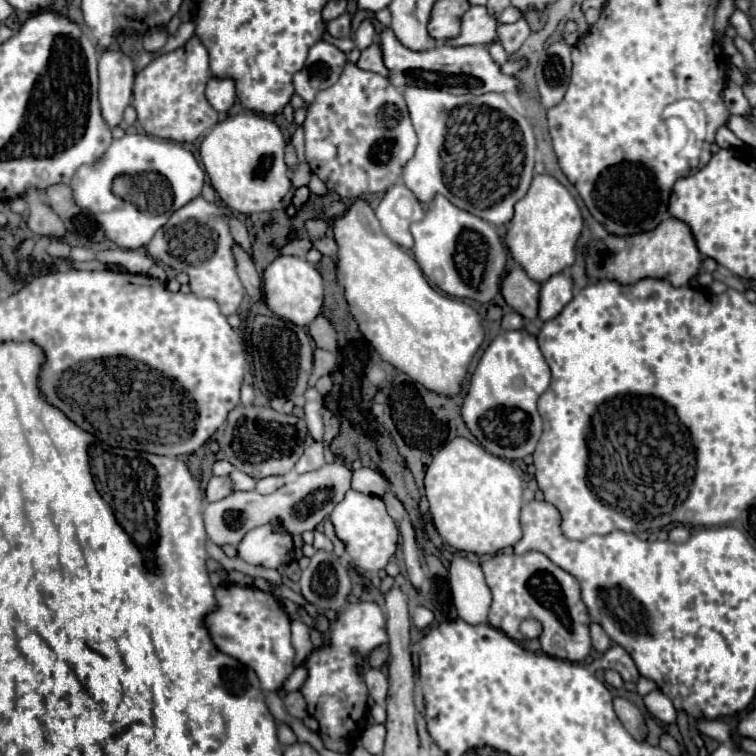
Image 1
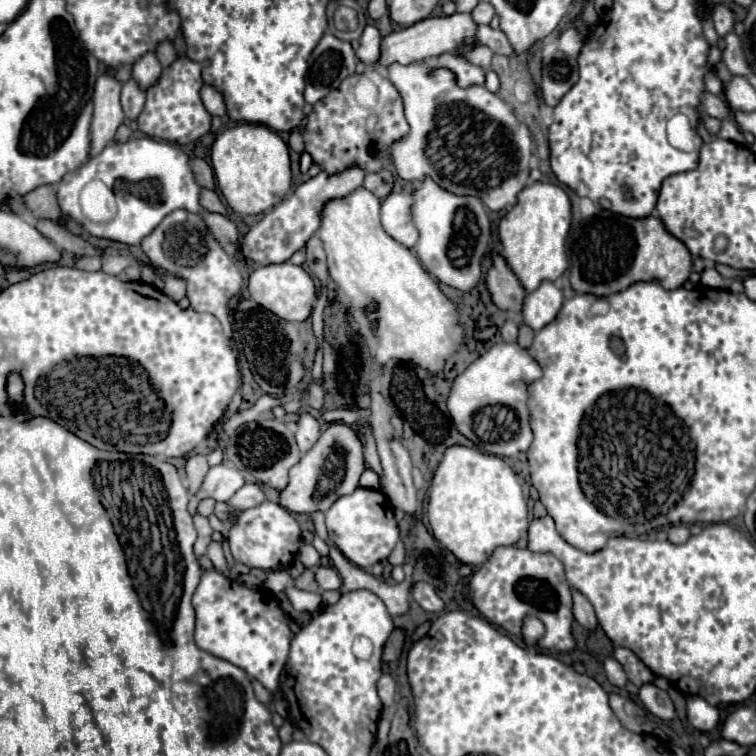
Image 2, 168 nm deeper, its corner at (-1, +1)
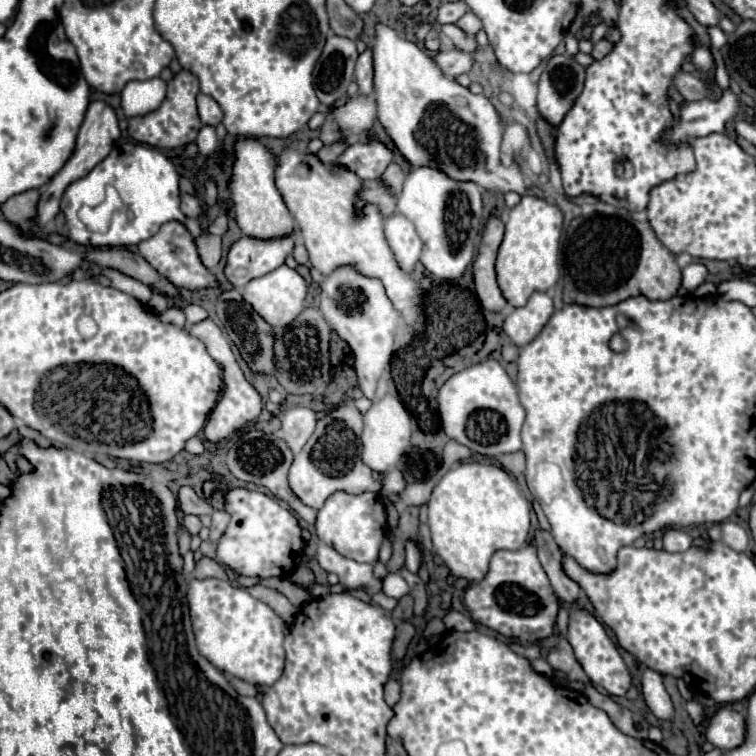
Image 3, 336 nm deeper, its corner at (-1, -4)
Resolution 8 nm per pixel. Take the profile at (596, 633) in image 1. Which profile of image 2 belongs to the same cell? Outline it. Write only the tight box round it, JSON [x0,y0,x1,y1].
[572,590,598,632]

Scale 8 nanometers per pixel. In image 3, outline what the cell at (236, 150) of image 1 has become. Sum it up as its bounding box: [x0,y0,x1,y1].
[230,139,296,239]

